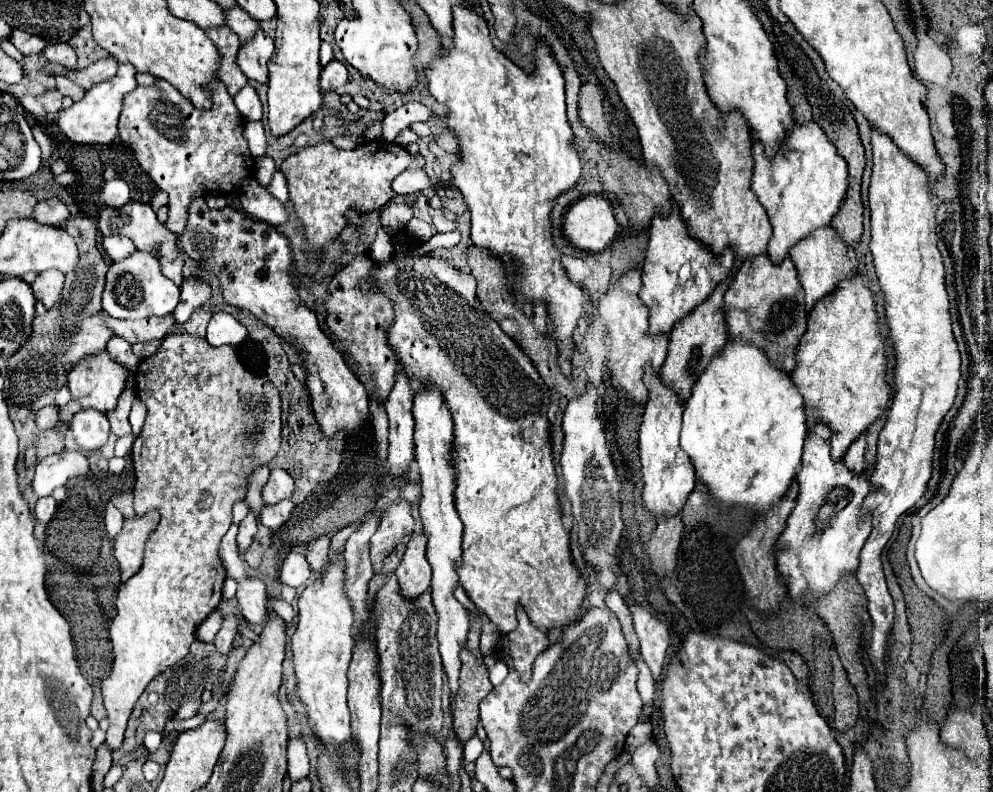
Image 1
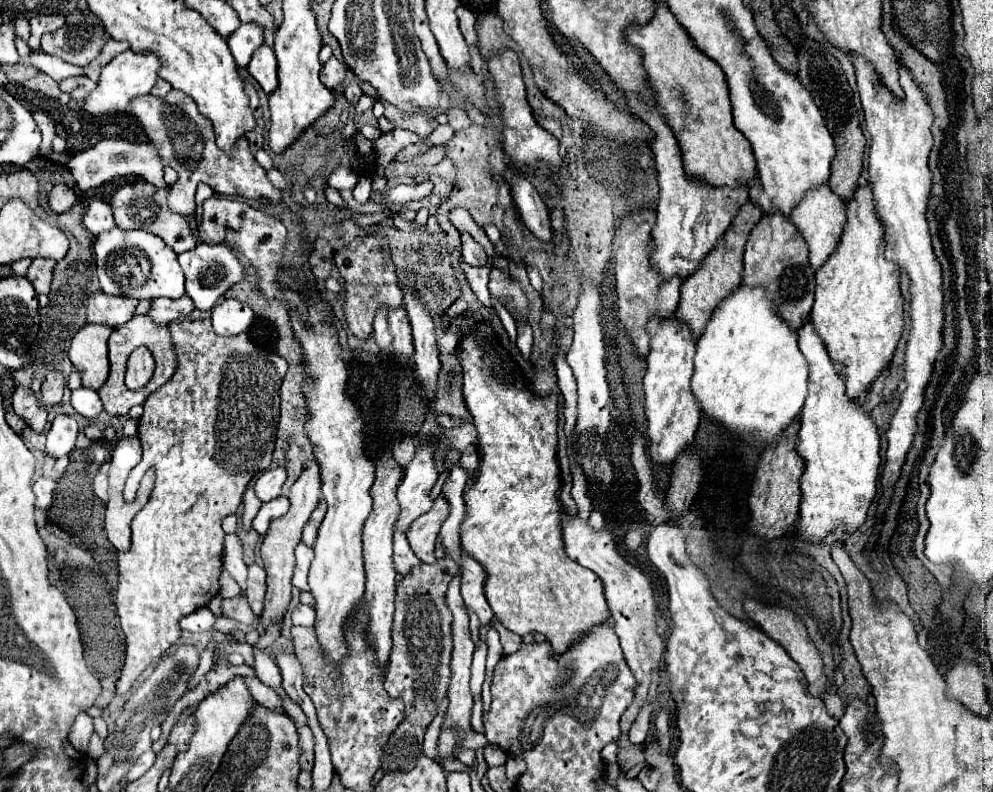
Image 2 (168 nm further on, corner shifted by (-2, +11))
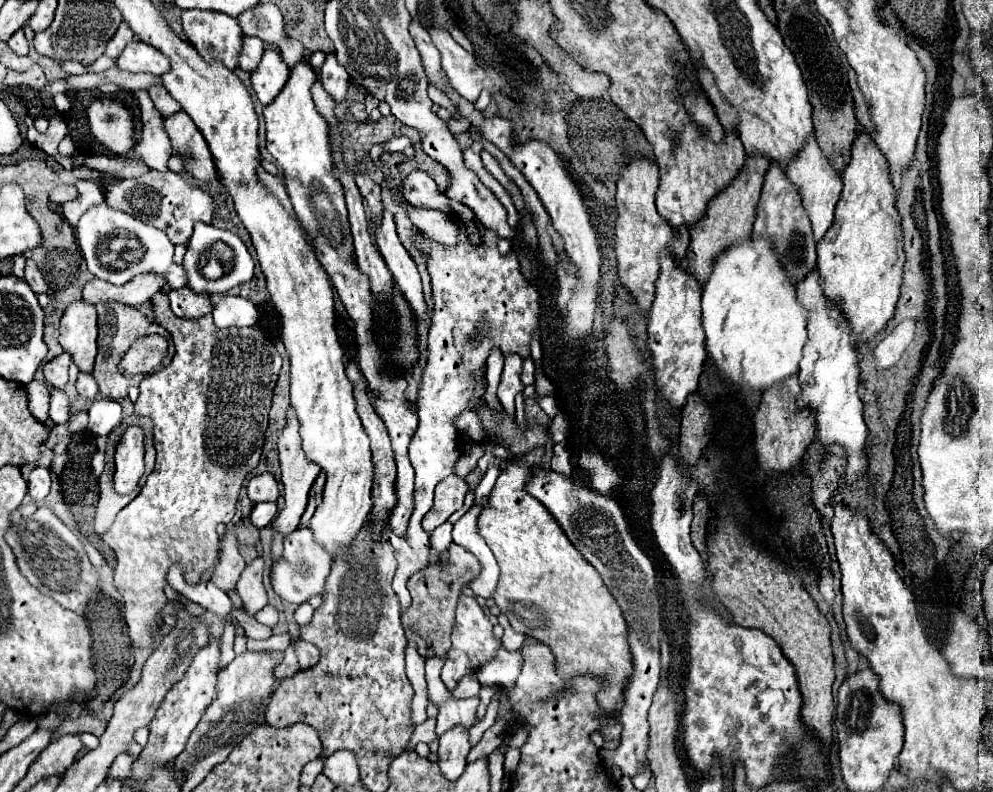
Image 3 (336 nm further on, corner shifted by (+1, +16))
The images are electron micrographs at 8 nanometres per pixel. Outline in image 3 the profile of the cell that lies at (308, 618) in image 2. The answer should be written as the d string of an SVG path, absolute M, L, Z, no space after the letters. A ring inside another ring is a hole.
M302 604L302 606L298 606L298 610L296 610L296 622L298 624L310 624L312 622L312 616L314 616L314 608L310 606L310 604Z

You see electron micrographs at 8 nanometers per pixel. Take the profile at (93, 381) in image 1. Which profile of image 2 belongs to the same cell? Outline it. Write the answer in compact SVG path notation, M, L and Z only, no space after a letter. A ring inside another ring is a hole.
M85 323L83 329L71 341L69 359L73 361L75 369L81 373L83 385L95 391L103 387L103 381L107 381L107 373L111 369L107 357L109 337L111 337L111 327Z

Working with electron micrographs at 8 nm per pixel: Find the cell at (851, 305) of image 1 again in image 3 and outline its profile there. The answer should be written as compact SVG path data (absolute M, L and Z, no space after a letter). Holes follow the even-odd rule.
M858 130L842 180L844 190L836 204L834 224L818 242L818 270L824 294L840 306L852 326L854 344L860 344L874 338L894 316L902 282L904 244L888 162L870 134Z

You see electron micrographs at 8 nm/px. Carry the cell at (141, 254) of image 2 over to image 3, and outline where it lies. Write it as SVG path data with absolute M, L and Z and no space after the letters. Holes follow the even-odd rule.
M106 202L92 206L82 214L82 218L76 226L76 240L80 244L88 270L96 278L106 280L110 284L126 284L136 274L150 272L150 270L164 276L172 288L186 286L186 282L188 282L184 268L172 262L174 246L162 230L158 230L150 224L144 224L130 214L114 210Z

